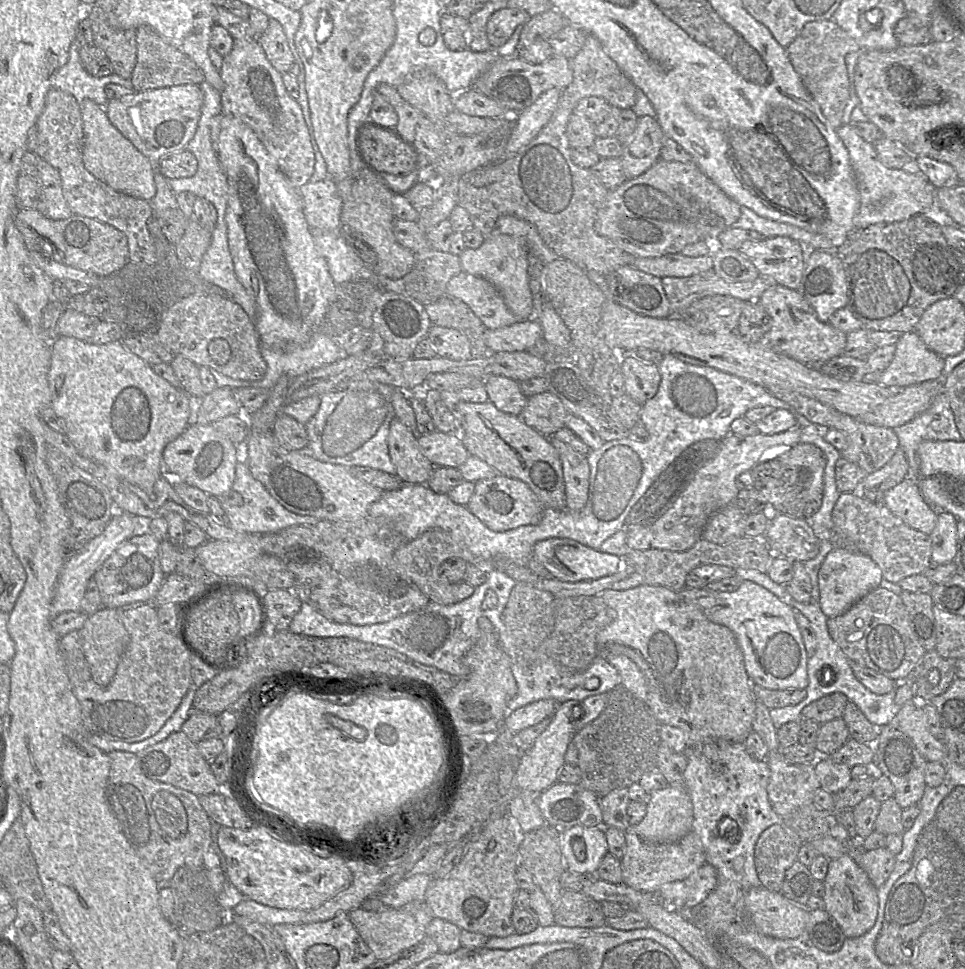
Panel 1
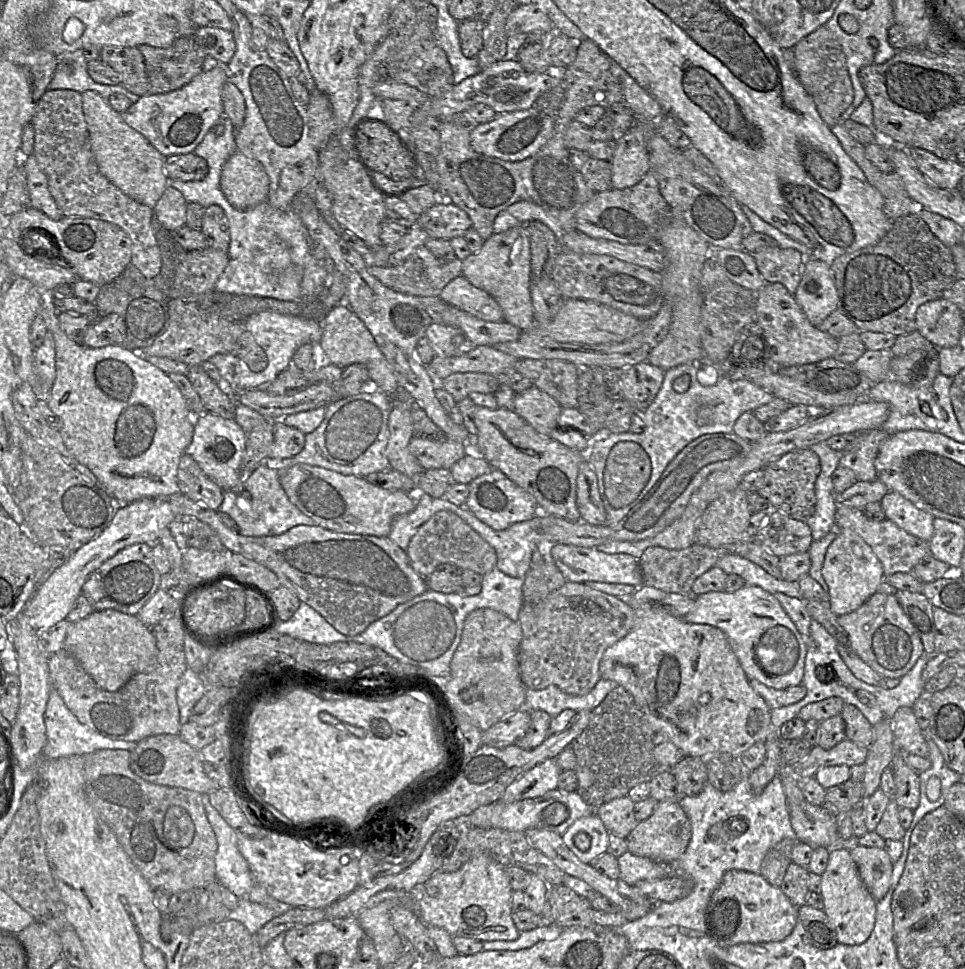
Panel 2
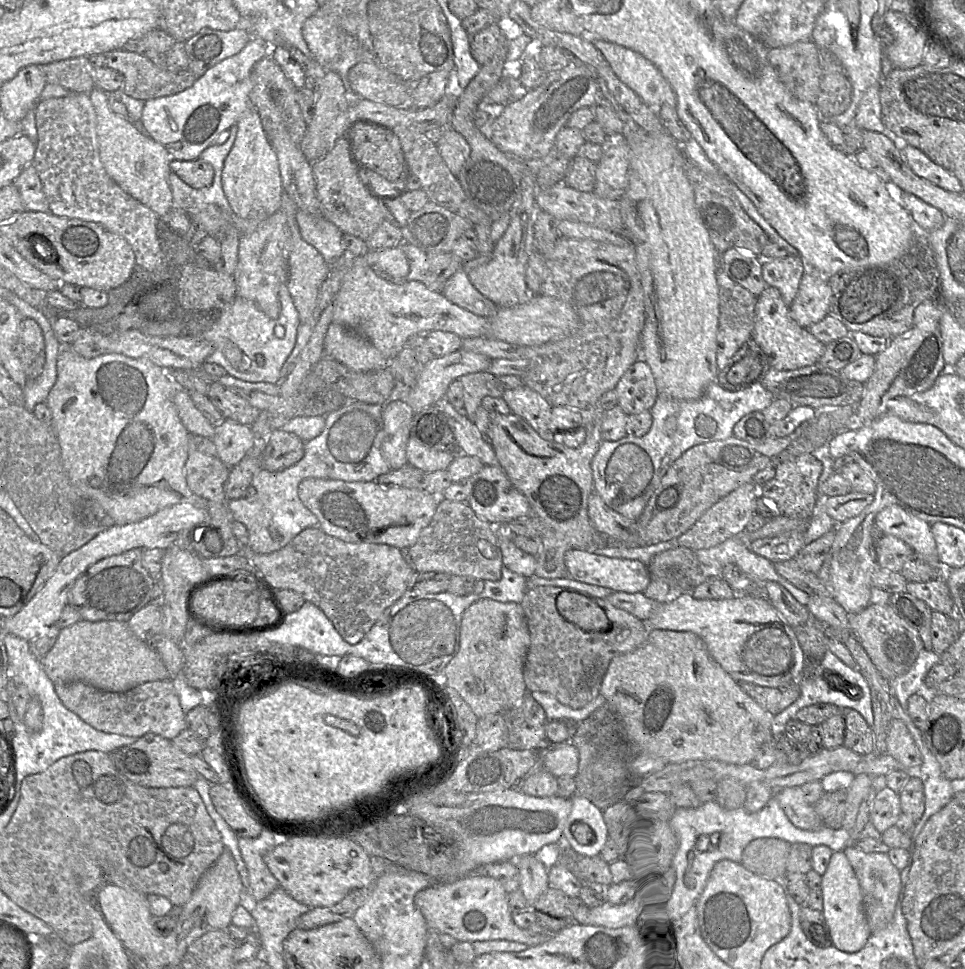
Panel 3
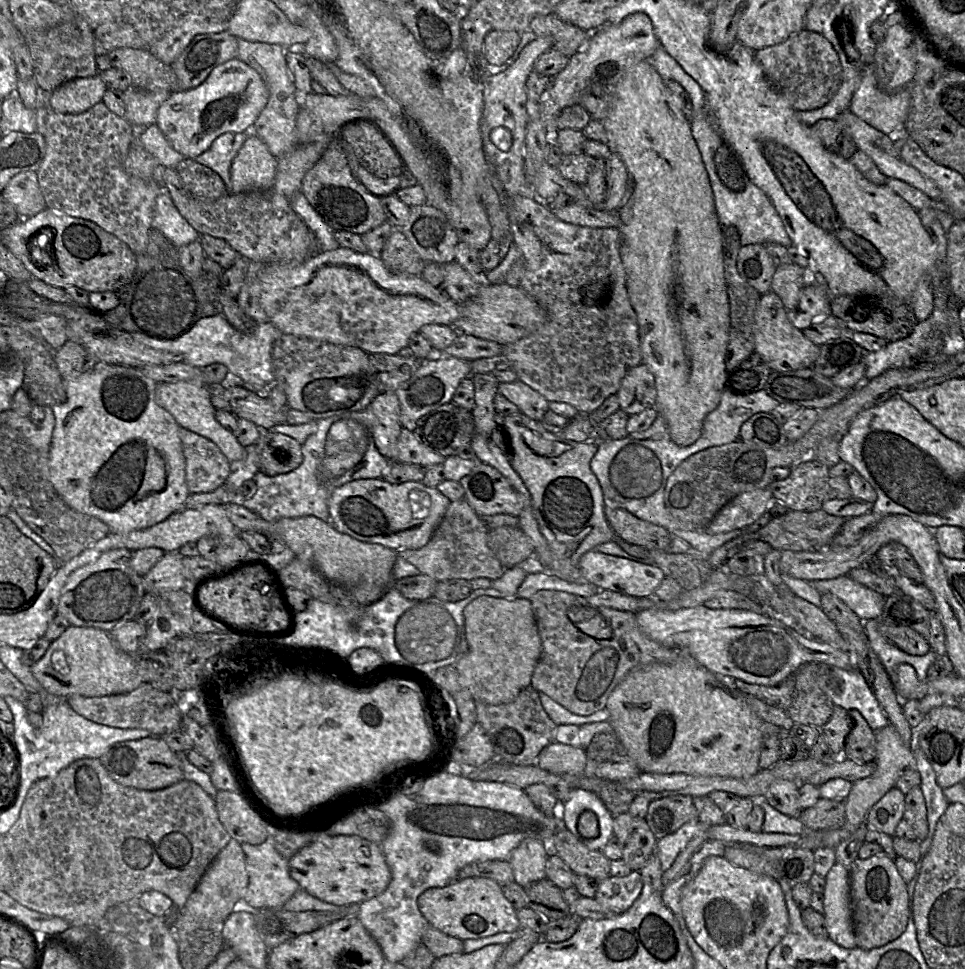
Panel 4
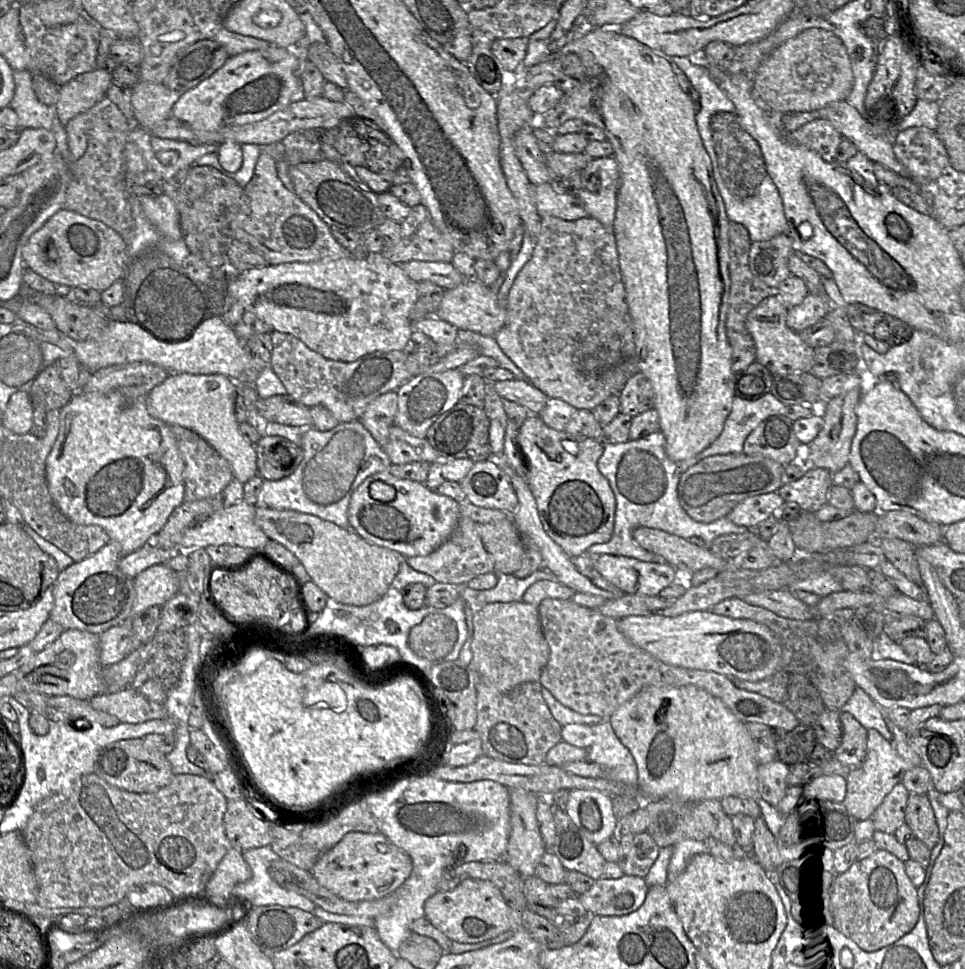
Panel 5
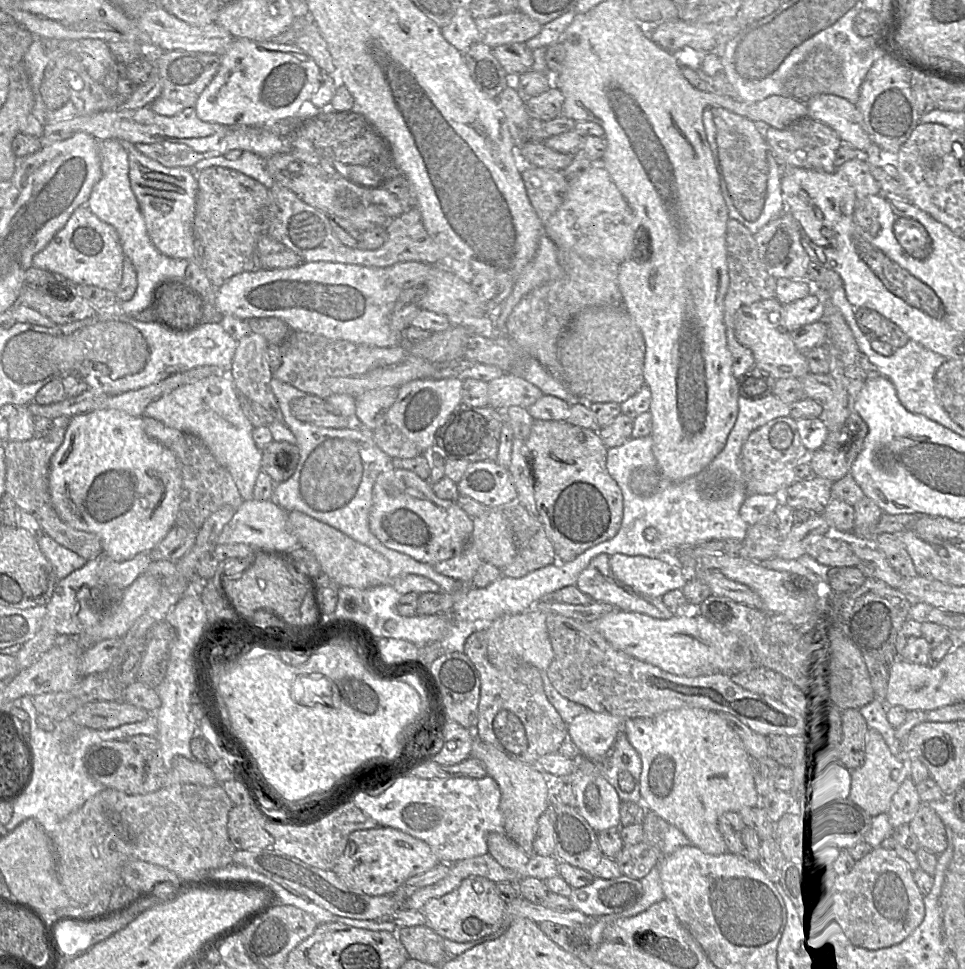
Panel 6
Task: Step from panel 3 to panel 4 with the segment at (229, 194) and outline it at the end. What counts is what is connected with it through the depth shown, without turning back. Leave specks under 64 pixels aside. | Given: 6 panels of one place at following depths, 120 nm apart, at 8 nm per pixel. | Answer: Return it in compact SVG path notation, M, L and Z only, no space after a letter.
M249 132L230 167L230 193L273 189L276 169L277 159L267 145Z

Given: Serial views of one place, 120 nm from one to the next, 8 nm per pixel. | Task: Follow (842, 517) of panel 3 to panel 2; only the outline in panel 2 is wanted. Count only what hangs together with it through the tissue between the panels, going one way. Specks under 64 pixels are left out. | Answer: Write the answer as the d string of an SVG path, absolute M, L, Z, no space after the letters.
M879 479L857 481L841 494L835 494L837 506L848 506L863 509L868 503L880 502L890 492Z

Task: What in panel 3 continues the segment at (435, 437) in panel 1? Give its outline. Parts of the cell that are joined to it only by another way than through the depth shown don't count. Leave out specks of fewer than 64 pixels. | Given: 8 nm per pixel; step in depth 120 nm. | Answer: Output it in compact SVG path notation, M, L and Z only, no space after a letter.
M410 437L407 442L406 455L408 464L425 474L437 470L447 470L457 454L428 448Z

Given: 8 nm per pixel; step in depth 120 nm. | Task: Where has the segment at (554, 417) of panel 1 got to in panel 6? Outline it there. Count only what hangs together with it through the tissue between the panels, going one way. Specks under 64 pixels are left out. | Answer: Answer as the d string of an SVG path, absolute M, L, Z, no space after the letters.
M504 373L487 384L489 405L499 411L511 406L528 408L543 395L539 388L511 373Z

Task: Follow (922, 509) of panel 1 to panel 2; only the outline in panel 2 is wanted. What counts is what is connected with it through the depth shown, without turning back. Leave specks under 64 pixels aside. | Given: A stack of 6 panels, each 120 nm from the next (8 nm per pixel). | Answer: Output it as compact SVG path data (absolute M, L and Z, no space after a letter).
M890 491L880 501L885 516L906 532L929 541L934 532L934 519L930 513L916 507L911 501Z

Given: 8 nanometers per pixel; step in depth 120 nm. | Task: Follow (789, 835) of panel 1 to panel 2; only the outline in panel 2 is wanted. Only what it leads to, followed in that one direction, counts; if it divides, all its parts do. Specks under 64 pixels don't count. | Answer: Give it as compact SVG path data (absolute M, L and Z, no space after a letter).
M785 838L774 845L761 862L759 874L771 885L780 887L792 861L792 848L797 841Z

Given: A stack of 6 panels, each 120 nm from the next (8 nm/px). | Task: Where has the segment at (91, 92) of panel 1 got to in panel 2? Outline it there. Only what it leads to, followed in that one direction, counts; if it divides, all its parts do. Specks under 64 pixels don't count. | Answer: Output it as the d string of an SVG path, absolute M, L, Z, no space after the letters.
M82 51L64 53L58 56L58 63L47 90L69 89L79 93L87 90L98 92L105 100L108 100L111 94L123 94L127 96L132 103L137 101L137 96L120 83L117 85L107 85L95 82L87 72L87 62L82 56Z

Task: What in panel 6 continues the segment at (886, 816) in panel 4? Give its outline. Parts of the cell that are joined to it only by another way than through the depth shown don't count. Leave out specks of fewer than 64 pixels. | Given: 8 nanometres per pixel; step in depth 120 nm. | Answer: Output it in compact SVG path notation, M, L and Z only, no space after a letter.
M907 778L894 794L887 812L892 828L909 825L922 804L916 790L916 784L912 779Z

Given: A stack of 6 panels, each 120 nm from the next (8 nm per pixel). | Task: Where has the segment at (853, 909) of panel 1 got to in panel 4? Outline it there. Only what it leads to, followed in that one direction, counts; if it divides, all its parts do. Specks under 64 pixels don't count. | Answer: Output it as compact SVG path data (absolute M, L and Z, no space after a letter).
M835 863L825 876L824 918L828 939L845 949L857 947L850 908L849 869Z

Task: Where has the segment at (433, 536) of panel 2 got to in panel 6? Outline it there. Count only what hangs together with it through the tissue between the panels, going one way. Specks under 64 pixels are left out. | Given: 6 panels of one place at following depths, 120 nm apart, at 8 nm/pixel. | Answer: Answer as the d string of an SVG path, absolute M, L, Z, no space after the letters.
M470 544L457 556L438 562L433 568L438 573L463 583L471 583L478 568L484 561Z

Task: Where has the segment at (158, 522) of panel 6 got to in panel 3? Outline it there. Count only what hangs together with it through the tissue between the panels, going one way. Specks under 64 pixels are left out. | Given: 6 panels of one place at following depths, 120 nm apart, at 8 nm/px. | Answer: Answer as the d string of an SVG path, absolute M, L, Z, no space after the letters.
M61 345L57 361L57 379L48 395L46 404L53 415L52 426L60 445L62 464L72 484L99 502L114 520L115 524L124 525L138 522L154 515L165 507L180 503L191 504L207 511L207 500L194 494L188 487L185 478L189 432L182 424L177 408L172 400L178 388L166 370L146 359L130 358L118 353L106 353L95 358L86 359L76 354L70 348L70 345Z

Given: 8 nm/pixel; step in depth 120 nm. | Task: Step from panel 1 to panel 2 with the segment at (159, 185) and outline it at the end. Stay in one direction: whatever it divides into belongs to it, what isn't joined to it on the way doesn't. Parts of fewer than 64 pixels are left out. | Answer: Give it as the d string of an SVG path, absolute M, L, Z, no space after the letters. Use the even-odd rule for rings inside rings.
M225 65L204 70L184 87L168 93L150 93L121 113L124 121L141 133L164 157L192 153L223 116L222 88L228 81ZM168 186L153 208L154 217L169 231L186 225L187 201L177 189Z

